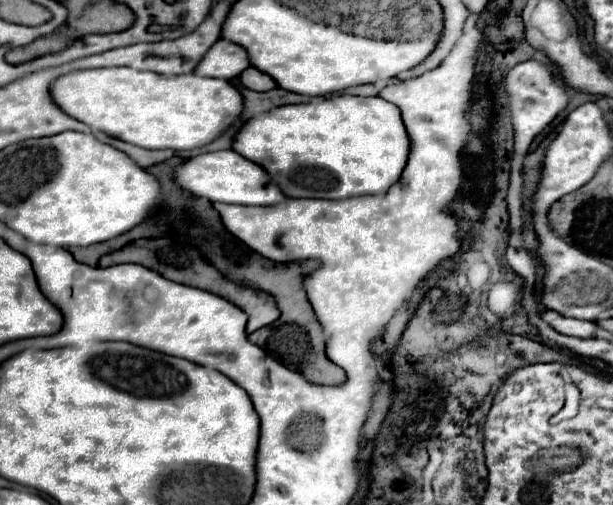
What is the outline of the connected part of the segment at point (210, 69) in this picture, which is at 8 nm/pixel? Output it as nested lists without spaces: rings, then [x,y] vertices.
[[[219,39],[211,47],[211,51],[207,51],[203,61],[197,65],[195,75],[219,77],[219,79],[235,79],[247,67],[251,67],[249,53],[237,43]]]

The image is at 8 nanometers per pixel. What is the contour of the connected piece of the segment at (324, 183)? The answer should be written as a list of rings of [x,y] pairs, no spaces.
[[[335,95],[325,101],[311,101],[311,103],[299,103],[299,105],[285,105],[271,109],[259,117],[249,119],[243,129],[237,133],[237,139],[233,143],[233,149],[241,153],[245,159],[259,163],[271,179],[281,187],[281,191],[289,197],[313,197],[313,199],[349,199],[357,195],[383,195],[383,191],[389,191],[393,183],[401,177],[401,171],[405,169],[405,159],[409,159],[409,135],[405,131],[405,125],[401,123],[401,111],[397,111],[397,105],[381,99],[381,97],[353,97],[353,95]]]

